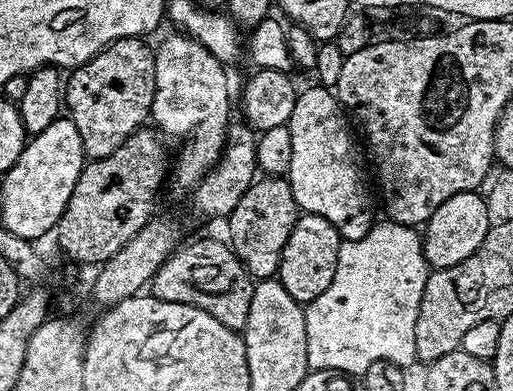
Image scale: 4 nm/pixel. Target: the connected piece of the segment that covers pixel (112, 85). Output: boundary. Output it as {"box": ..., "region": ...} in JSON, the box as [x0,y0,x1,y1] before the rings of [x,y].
{"box":[63,36,155,161],"region":[[[139,36],[117,40],[95,54],[95,58],[68,73],[69,78],[67,76],[67,83],[63,88],[63,104],[67,109],[68,119],[79,130],[79,138],[83,138],[83,150],[90,161],[107,158],[127,141],[131,133],[150,119],[155,94],[155,58],[154,49],[148,48],[145,43]]]}

